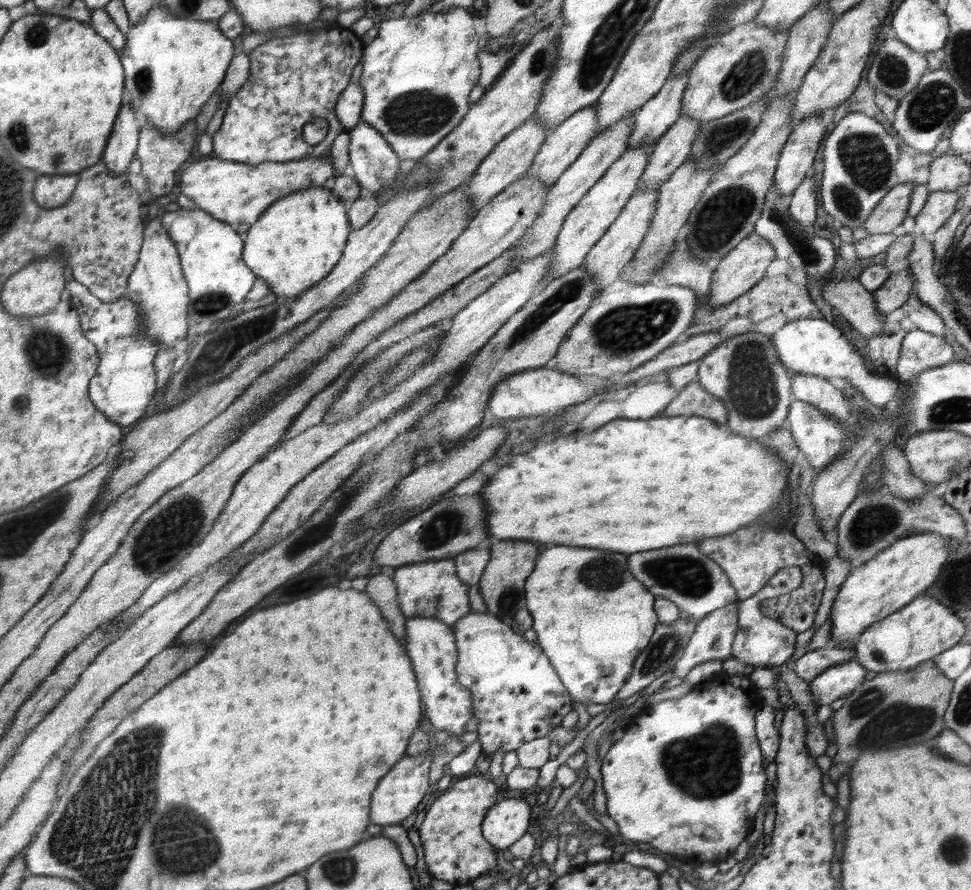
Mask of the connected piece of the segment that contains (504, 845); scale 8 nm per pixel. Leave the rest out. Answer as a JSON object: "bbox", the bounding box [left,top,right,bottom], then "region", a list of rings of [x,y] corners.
{"bbox":[483,794,530,849],"region":[[[512,794],[510,798],[491,806],[483,820],[483,837],[497,849],[510,849],[528,832],[528,826],[530,826],[530,805],[526,804],[525,800],[514,800]]]}

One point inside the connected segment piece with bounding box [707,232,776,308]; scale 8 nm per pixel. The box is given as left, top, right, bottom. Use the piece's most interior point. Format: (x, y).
(746, 264)

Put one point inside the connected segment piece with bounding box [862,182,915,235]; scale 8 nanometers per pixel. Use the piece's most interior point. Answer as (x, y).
(890, 213)

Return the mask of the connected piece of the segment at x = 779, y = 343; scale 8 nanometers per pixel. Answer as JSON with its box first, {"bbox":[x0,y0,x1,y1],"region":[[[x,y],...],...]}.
{"bbox":[770,317,901,410],"region":[[[802,317],[790,321],[770,337],[778,349],[779,358],[790,372],[816,374],[826,379],[833,376],[843,378],[862,392],[862,396],[867,400],[867,406],[873,410],[885,410],[900,388],[901,382],[894,379],[870,378],[864,360],[854,352],[852,344],[836,326],[832,326],[824,318]]]}

